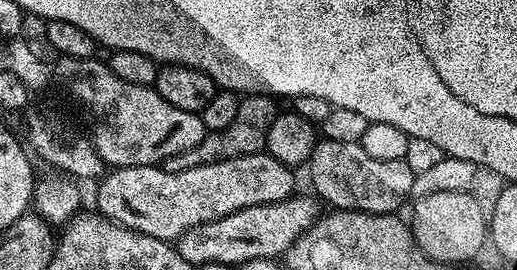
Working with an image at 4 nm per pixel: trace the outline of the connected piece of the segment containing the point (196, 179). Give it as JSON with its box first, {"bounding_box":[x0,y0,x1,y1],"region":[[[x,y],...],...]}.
{"bounding_box":[96,152,294,242],"region":[[[268,152],[239,156],[235,160],[219,160],[215,164],[203,164],[199,168],[187,168],[183,172],[167,172],[160,165],[119,166],[110,169],[100,179],[101,187],[97,190],[96,209],[103,217],[110,218],[118,226],[125,226],[128,230],[169,242],[180,238],[183,232],[199,224],[207,224],[223,216],[231,216],[231,212],[239,212],[255,204],[271,204],[284,198],[294,197],[293,174],[294,171],[290,167],[275,160]]]}

